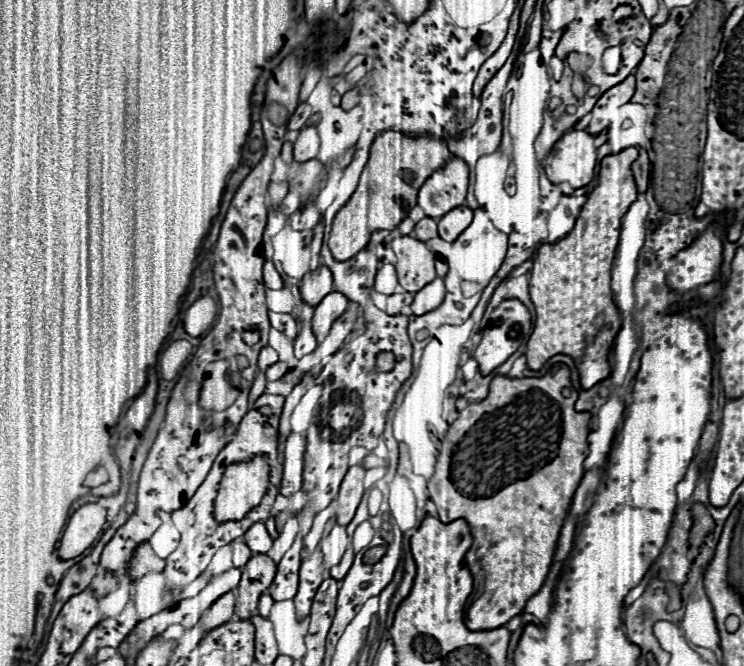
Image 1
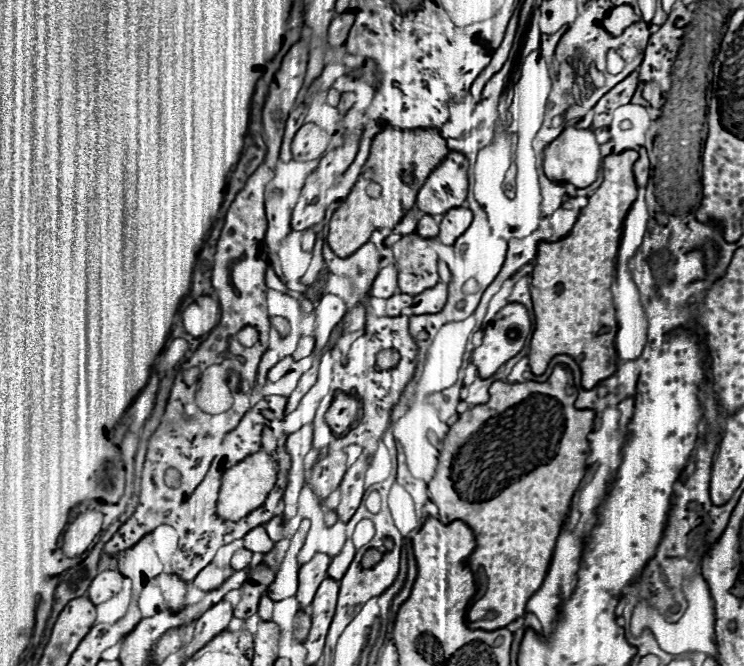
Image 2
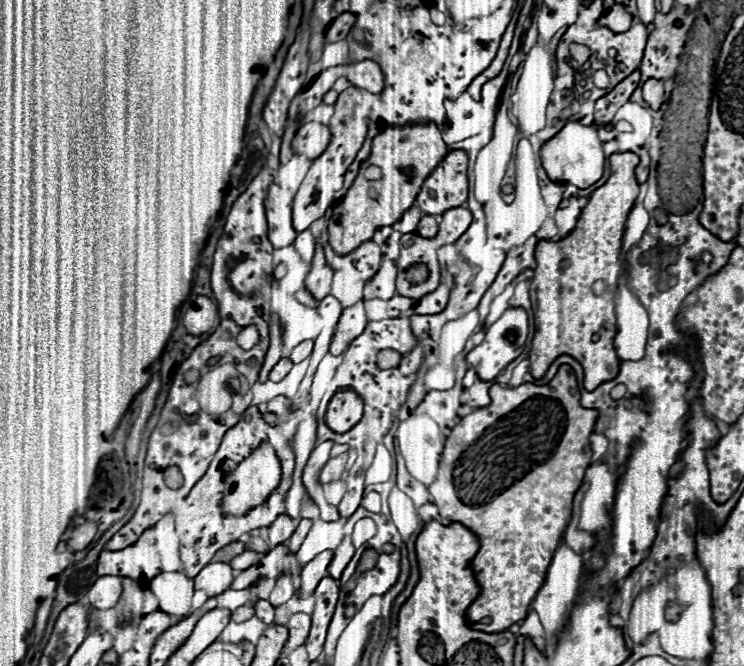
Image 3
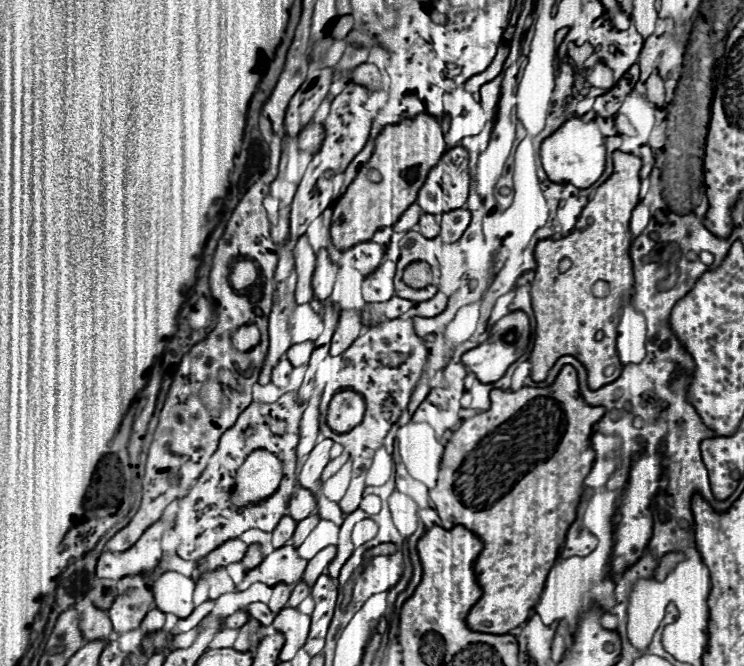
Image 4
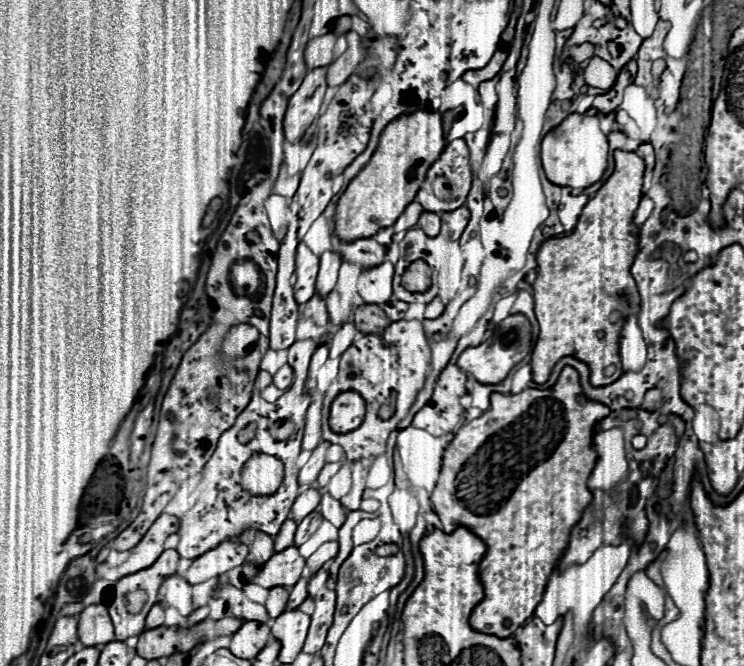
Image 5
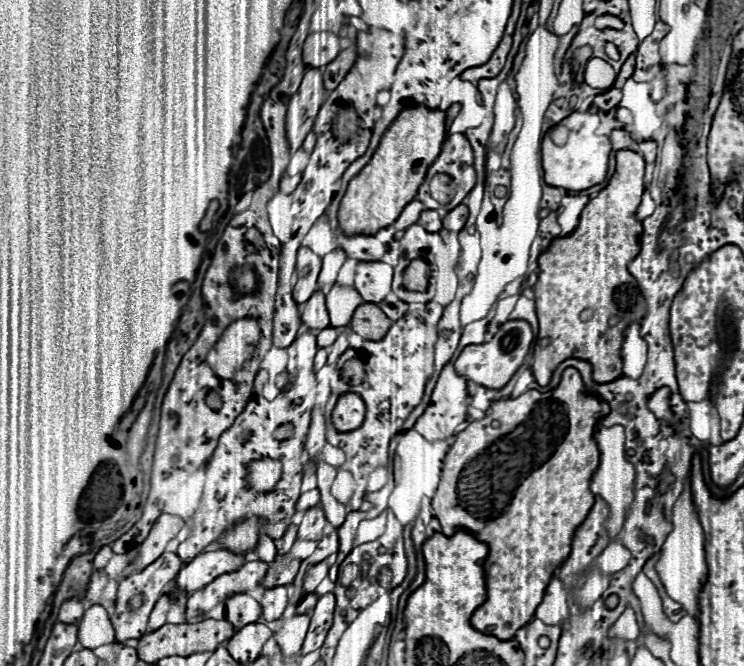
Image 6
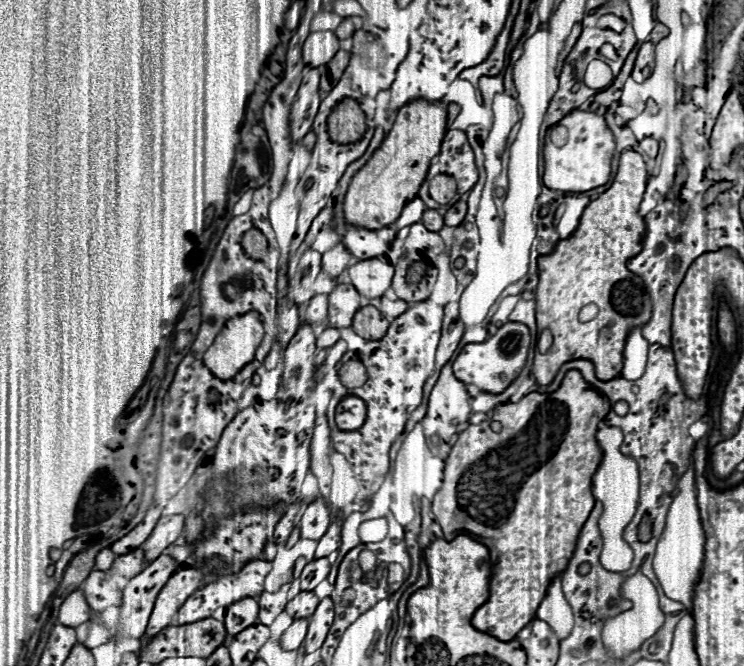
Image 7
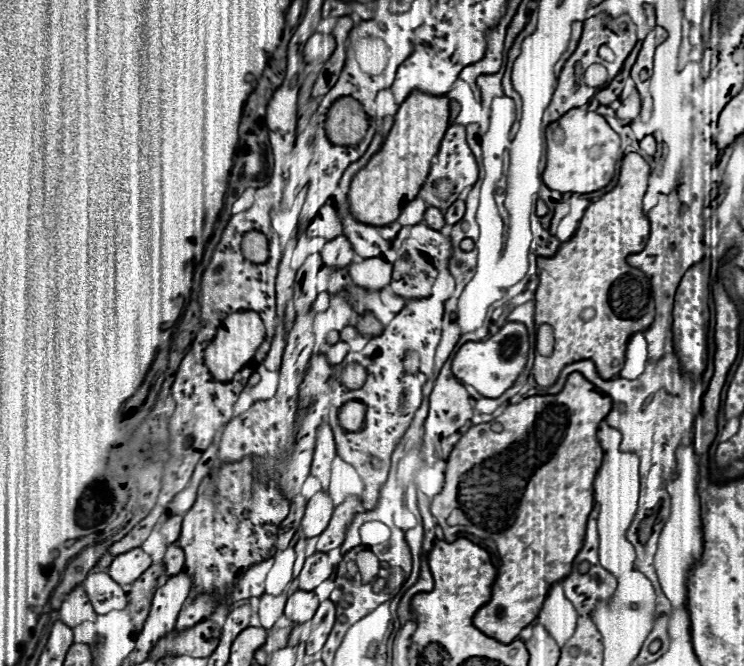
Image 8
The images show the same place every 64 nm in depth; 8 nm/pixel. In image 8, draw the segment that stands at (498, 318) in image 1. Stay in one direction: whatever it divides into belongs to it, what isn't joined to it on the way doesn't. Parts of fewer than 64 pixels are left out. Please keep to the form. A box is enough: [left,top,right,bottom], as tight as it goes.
[452,322,528,398]

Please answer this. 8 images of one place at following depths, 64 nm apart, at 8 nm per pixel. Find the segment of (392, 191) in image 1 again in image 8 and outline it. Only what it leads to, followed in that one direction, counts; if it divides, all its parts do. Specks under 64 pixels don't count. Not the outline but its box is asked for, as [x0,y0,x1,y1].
[348,92,448,226]

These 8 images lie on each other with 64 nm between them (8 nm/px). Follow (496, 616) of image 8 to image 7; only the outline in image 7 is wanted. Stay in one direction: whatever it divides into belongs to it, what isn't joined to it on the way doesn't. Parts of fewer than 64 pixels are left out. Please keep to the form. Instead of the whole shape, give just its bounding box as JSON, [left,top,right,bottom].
[432,370,610,642]

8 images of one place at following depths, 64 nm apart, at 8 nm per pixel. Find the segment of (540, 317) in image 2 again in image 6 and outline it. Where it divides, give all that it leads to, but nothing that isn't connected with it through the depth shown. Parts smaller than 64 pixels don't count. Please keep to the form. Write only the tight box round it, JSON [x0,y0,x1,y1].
[532,150,646,386]

